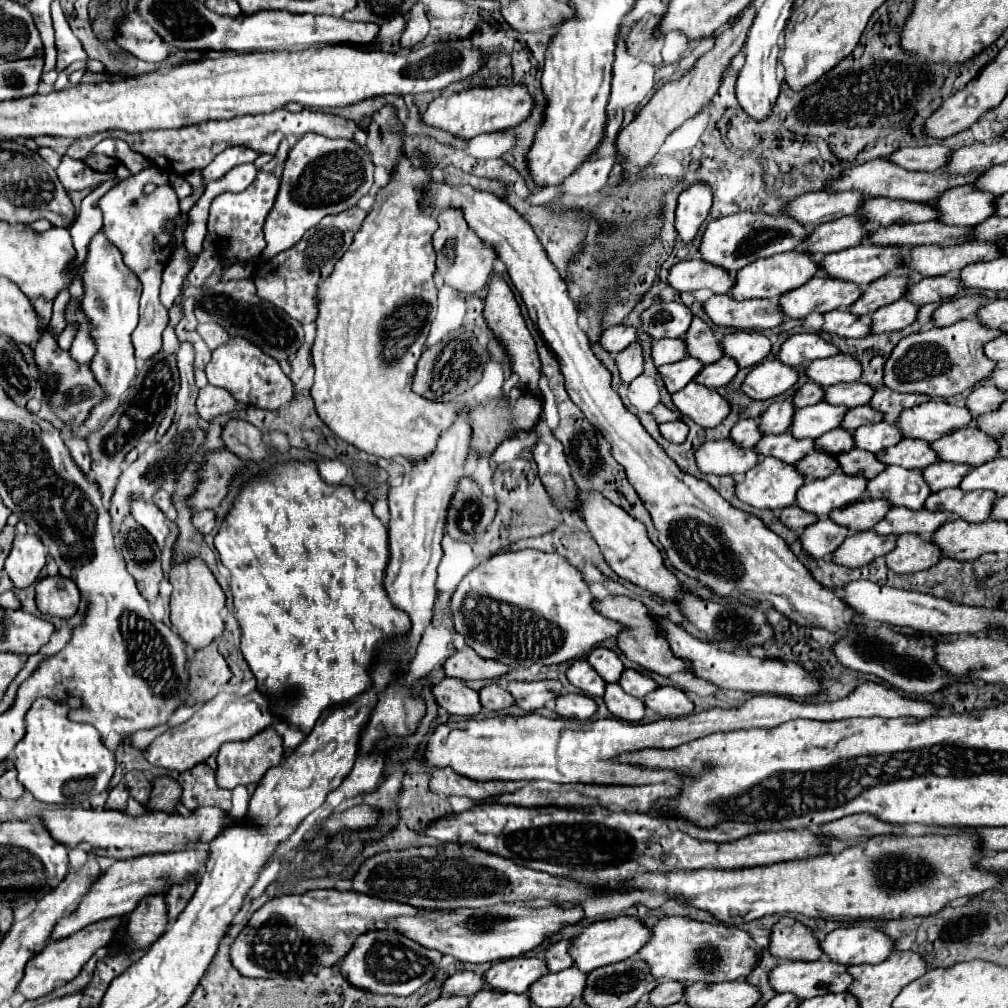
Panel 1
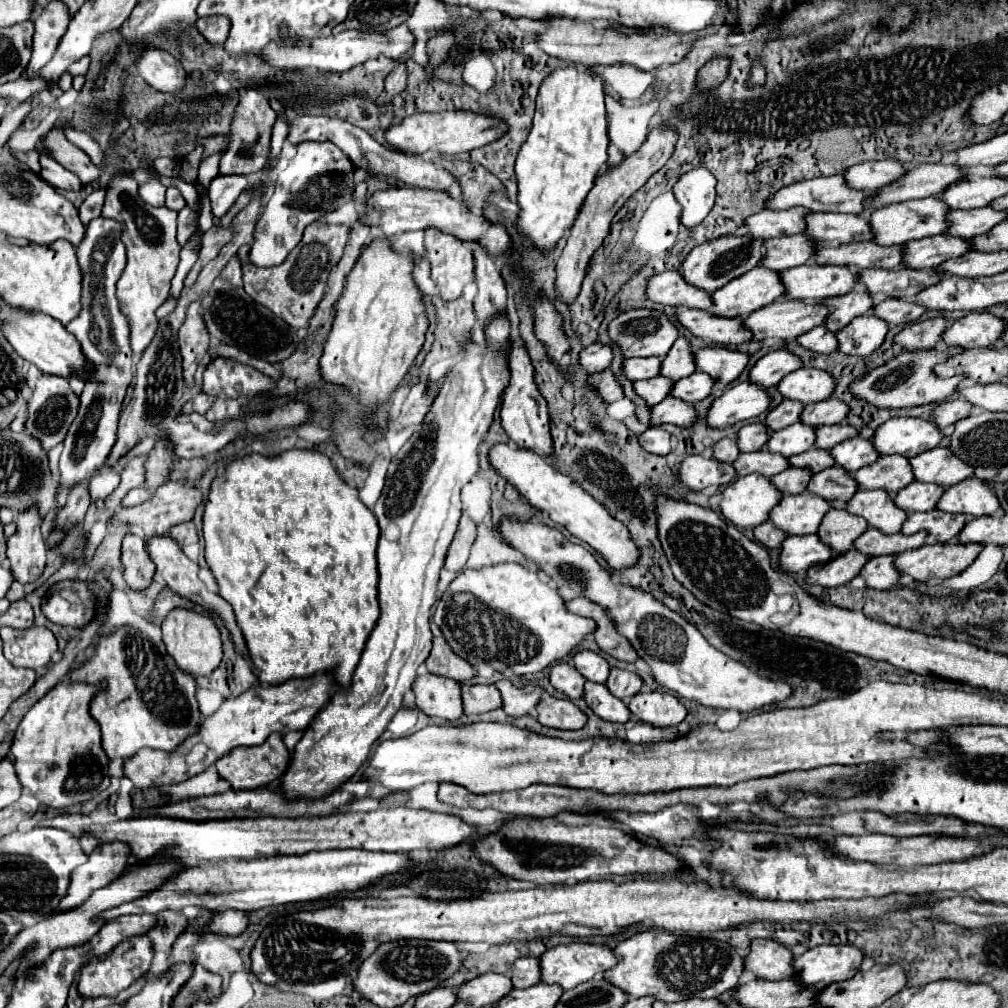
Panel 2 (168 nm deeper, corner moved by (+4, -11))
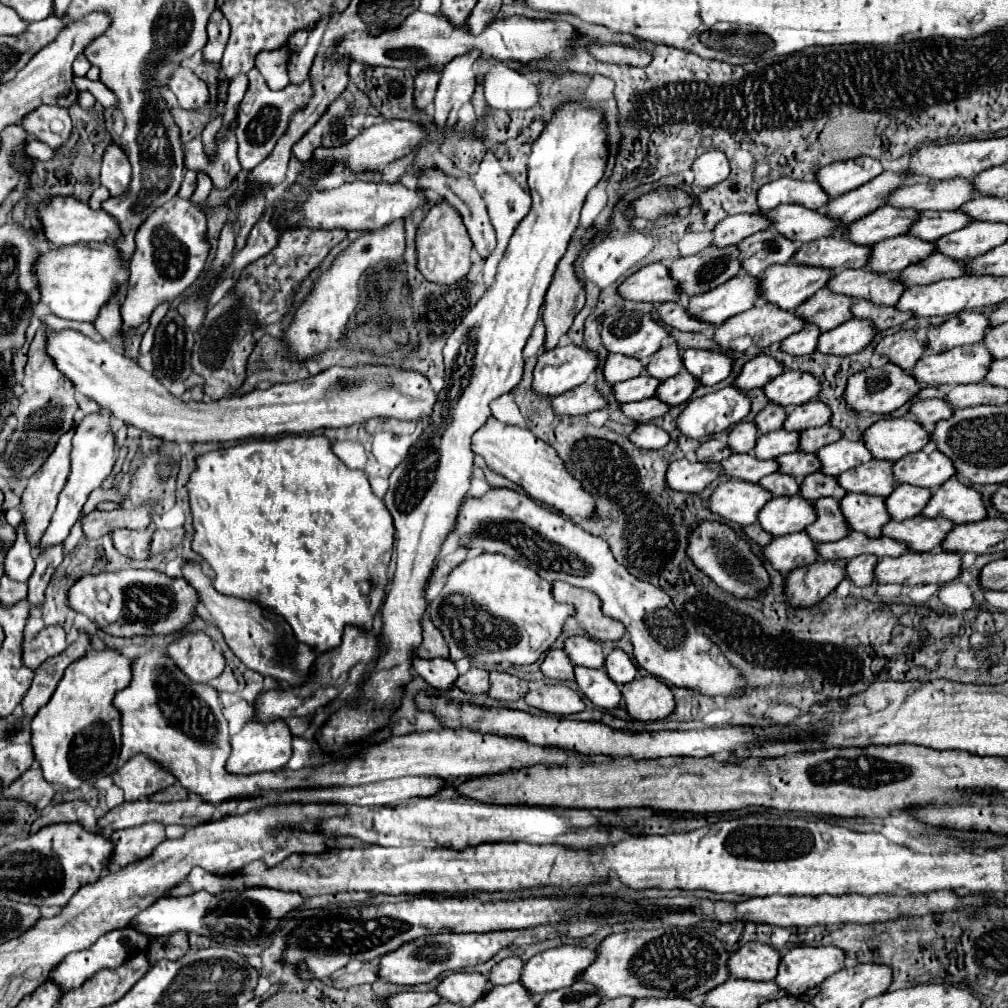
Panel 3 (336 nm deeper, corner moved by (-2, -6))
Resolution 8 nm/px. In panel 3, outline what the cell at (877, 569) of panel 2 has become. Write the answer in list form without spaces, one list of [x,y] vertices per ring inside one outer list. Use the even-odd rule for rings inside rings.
[[[874,554],[852,558],[846,564],[846,576],[856,586],[870,586],[870,584],[876,582],[876,578],[872,578],[872,570],[876,568],[876,562],[878,562],[878,558]]]

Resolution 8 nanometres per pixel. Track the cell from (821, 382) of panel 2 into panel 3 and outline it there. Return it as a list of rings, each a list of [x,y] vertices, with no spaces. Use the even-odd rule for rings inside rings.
[[[786,370],[764,386],[768,400],[780,406],[800,406],[810,402],[816,398],[816,390],[820,390],[820,382],[816,382],[812,374],[800,374],[792,370]]]

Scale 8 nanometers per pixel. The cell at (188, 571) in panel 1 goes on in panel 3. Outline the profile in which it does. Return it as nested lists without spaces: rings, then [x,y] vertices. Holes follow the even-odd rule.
[[[204,632],[180,636],[168,644],[168,654],[176,666],[194,682],[208,682],[222,674],[224,656],[214,648],[214,640]]]

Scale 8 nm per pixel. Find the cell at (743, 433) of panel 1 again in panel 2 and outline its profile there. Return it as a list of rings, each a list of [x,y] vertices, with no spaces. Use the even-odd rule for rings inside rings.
[[[722,439],[718,443],[712,445],[712,457],[716,461],[722,461],[722,463],[734,463],[734,459],[740,455],[734,439]]]

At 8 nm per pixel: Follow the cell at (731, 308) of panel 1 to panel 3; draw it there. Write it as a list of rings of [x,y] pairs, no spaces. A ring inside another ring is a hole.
[[[666,302],[658,308],[658,318],[660,322],[678,328],[678,330],[688,330],[688,332],[704,332],[708,328],[716,328],[708,322],[700,322],[698,318],[690,318],[686,306],[680,306],[678,302]]]

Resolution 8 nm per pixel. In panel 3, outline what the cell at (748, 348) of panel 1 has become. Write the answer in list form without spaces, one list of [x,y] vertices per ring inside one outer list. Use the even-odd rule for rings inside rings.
[[[690,348],[682,356],[684,368],[698,376],[702,384],[714,386],[722,382],[724,378],[730,376],[734,360],[724,354],[724,352],[712,352],[712,350],[700,350],[700,348]]]

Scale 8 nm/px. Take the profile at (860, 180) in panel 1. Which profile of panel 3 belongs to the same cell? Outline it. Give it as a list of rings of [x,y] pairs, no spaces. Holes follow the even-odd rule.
[[[778,178],[774,182],[764,184],[758,190],[758,206],[760,210],[772,210],[780,204],[802,204],[812,210],[822,210],[830,202],[830,196],[822,186],[812,180],[792,180]]]

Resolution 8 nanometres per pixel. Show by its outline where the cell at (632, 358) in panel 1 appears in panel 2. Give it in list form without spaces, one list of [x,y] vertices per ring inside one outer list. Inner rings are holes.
[[[606,369],[602,373],[594,373],[588,377],[588,383],[598,391],[598,395],[602,397],[602,401],[608,405],[608,403],[614,403],[616,399],[622,399],[624,393],[622,393],[622,387],[616,383],[614,375]]]

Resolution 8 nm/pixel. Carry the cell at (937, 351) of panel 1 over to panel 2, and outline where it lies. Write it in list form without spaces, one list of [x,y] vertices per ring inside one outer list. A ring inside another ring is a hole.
[[[950,349],[950,351],[906,351],[898,357],[894,357],[892,361],[884,363],[882,367],[876,367],[870,371],[870,375],[864,375],[856,381],[850,383],[850,393],[858,399],[864,399],[866,403],[880,407],[880,409],[902,409],[902,407],[918,407],[918,405],[926,405],[926,403],[940,403],[944,399],[948,399],[958,383],[962,381],[960,377],[952,377],[952,379],[938,379],[930,367],[934,367],[934,363],[940,363],[942,359],[948,359],[950,355],[956,355],[956,351],[960,349]]]

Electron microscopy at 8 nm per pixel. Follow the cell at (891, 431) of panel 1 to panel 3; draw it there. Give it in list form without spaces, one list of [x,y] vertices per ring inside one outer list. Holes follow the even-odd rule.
[[[842,438],[842,440],[818,450],[818,458],[822,460],[820,472],[830,474],[830,476],[840,476],[846,470],[868,462],[872,458],[872,454],[868,452],[868,448],[862,440],[848,442],[846,438]]]

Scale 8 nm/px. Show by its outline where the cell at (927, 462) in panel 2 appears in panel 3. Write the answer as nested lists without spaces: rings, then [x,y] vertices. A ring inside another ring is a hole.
[[[920,450],[914,454],[906,454],[898,462],[894,462],[894,476],[900,484],[936,488],[942,486],[956,474],[952,460],[940,450],[932,450],[930,454]]]

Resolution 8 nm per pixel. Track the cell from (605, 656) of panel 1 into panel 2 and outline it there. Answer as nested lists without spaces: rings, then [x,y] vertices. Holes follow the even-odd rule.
[[[576,651],[572,655],[574,667],[584,675],[584,679],[594,681],[594,683],[606,683],[606,675],[610,673],[610,665],[604,657],[600,657],[594,651]]]

